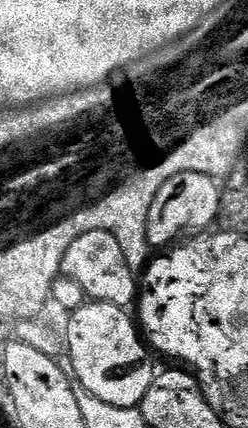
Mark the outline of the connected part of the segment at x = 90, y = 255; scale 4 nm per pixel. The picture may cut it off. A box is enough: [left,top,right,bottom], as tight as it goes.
[60,231,138,309]

